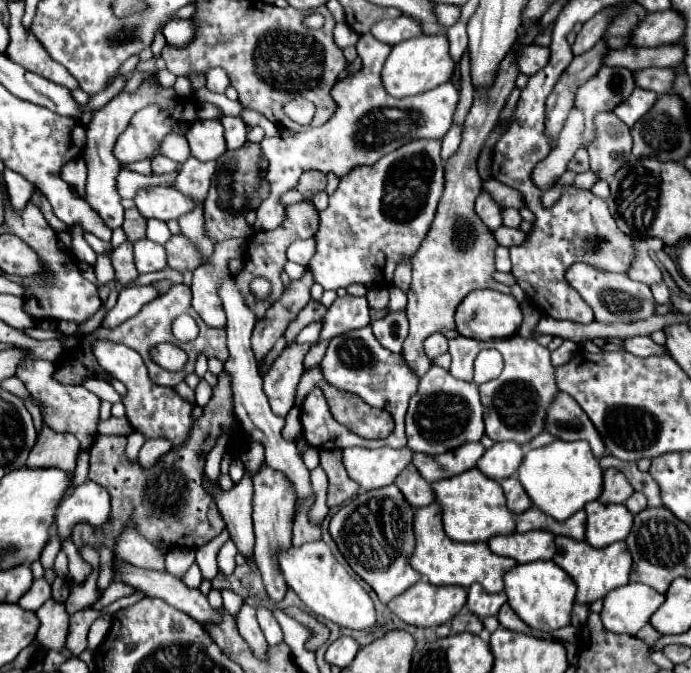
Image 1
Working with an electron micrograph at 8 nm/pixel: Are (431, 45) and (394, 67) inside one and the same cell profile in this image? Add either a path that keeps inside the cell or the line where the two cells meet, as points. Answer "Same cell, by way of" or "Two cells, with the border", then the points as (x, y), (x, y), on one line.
Same cell, by way of (412, 59)

